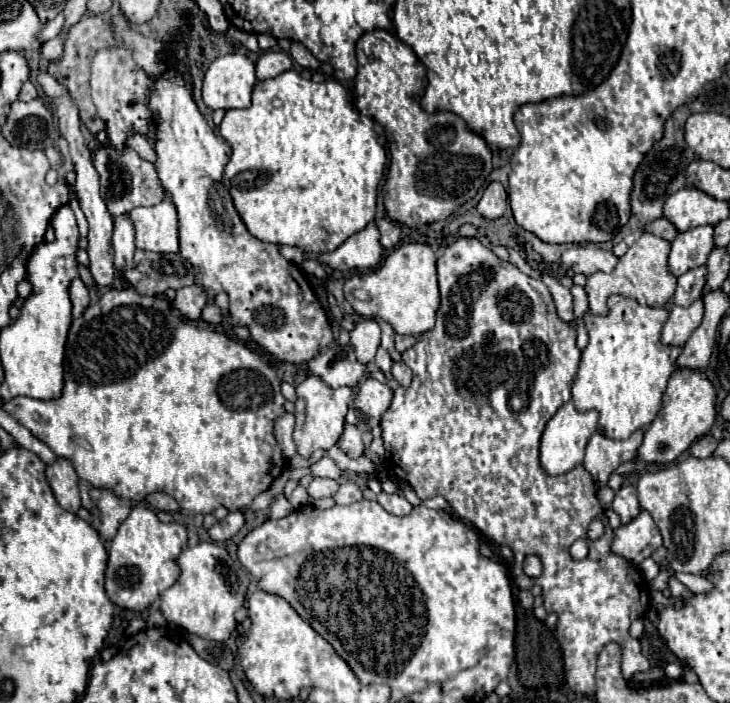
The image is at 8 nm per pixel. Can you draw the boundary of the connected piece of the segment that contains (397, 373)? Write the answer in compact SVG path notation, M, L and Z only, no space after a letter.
M394 362L392 364L392 376L400 386L408 386L412 380L412 370L404 362Z

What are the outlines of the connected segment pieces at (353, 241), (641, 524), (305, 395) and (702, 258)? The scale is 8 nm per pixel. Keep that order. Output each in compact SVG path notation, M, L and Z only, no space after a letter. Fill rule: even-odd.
M368 224L364 230L350 236L342 246L338 246L334 252L320 254L320 260L328 264L334 270L348 272L348 270L360 270L360 264L372 264L376 268L382 258L382 246L378 242L378 228Z
M646 510L640 512L630 524L624 524L614 530L610 550L632 564L642 564L656 548L662 546L662 536L652 516Z
M308 376L304 382L296 386L294 442L302 458L310 458L314 450L330 450L338 442L344 430L344 416L352 400L354 400L354 392L350 388L330 390L320 378L314 376Z
M698 226L688 232L680 232L672 240L672 250L668 256L668 270L674 276L680 276L692 268L704 266L708 254L714 248L714 228Z

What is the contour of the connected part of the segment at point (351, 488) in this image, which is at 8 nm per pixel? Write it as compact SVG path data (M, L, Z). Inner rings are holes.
M354 482L340 484L338 492L334 494L336 504L352 504L352 502L358 502L358 500L362 500L362 492Z

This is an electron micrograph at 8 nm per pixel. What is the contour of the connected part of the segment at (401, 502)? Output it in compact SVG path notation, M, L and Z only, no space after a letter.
M380 492L380 494L378 494L378 502L380 502L380 506L382 506L386 512L390 512L390 514L394 514L394 516L406 516L406 514L410 514L410 510L412 510L412 504L410 504L404 496L400 496L400 494Z

